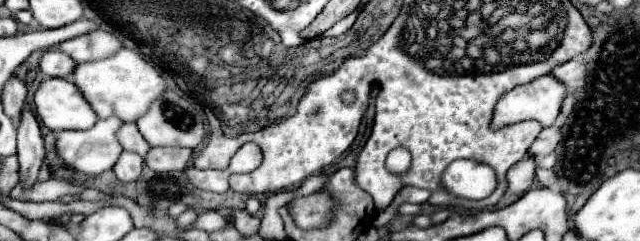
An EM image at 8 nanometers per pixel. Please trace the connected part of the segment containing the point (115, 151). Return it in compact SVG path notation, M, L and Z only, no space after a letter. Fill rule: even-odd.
M99 119L95 127L87 131L61 131L57 135L57 155L65 165L87 175L99 175L103 171L109 171L123 153L123 147L117 139L117 131L121 125L123 125L121 119Z

